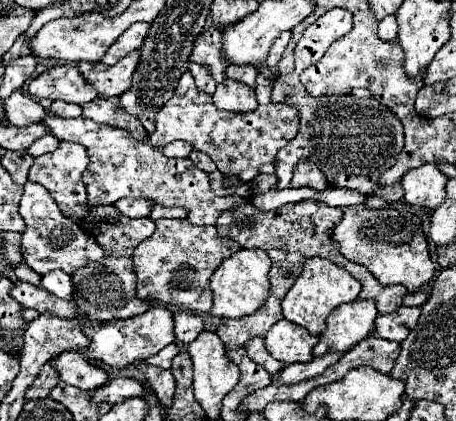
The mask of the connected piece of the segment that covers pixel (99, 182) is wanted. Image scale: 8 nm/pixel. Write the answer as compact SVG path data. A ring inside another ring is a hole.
M51 112L45 114L43 124L47 132L51 132L57 140L77 142L87 148L89 154L89 168L83 172L83 182L87 188L89 204L115 204L117 200L131 196L131 198L151 198L155 204L161 206L181 206L189 212L189 222L195 226L209 226L215 224L217 216L223 210L235 208L243 202L241 196L227 196L219 198L213 194L209 176L193 166L189 158L167 158L163 148L157 148L147 140L135 140L127 130L97 124L87 118L61 118Z

